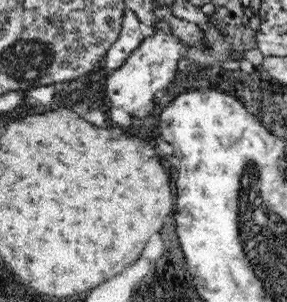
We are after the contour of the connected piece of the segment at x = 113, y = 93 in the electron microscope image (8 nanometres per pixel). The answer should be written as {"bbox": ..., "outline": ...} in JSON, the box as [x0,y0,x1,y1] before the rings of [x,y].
{"bbox":[106,22,184,117],"outline":[[[168,22],[156,23],[156,31],[151,38],[143,39],[142,43],[130,54],[122,67],[110,72],[106,77],[106,95],[110,99],[110,107],[122,107],[134,117],[146,117],[154,104],[154,93],[160,92],[174,79],[178,67],[178,59],[183,54],[184,47],[178,37],[172,34]]]}

